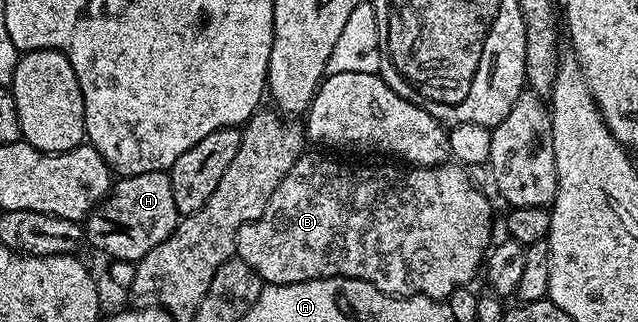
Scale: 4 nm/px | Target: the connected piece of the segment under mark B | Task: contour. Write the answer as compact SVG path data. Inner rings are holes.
M312 151L306 152L291 167L291 171L287 171L287 175L283 179L283 183L279 183L279 187L275 187L275 195L271 195L271 203L267 203L267 211L263 211L263 215L257 221L249 221L243 227L239 227L239 235L237 236L237 252L236 256L243 263L247 263L247 267L251 267L261 277L262 282L270 285L290 285L291 283L303 283L304 281L314 281L315 279L323 279L324 277L350 277L351 279L359 279L374 285L379 291L389 294L391 297L430 297L433 301L445 301L457 289L464 289L470 284L469 280L473 276L478 276L479 270L482 268L483 262L487 257L487 250L490 248L491 240L489 236L493 233L493 205L485 198L485 193L481 189L477 189L475 182L469 178L470 170L462 167L457 163L442 163L432 167L401 167L405 169L396 169L393 165L348 165L345 161L336 161L336 156L325 155L329 157L320 157Z

